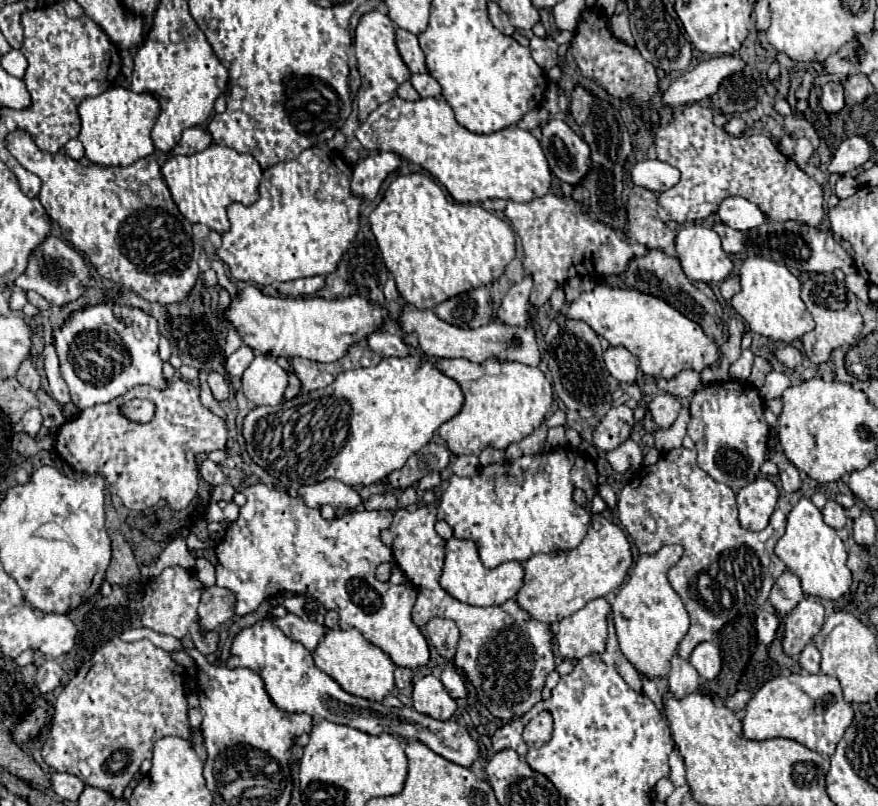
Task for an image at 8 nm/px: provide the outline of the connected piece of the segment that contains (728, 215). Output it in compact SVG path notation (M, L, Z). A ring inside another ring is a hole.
M729 197L719 205L717 215L721 221L733 229L749 231L765 223L765 213L743 197Z

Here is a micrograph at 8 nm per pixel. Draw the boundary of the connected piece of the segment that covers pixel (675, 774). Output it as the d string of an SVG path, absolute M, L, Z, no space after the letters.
M677 749L671 753L669 757L669 765L671 765L671 775L669 779L673 781L675 787L683 787L685 785L685 765L683 765L683 759L679 757Z

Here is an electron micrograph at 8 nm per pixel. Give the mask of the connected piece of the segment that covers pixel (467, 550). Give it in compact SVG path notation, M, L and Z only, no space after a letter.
M451 537L445 541L445 563L443 563L439 583L451 597L455 597L461 603L477 605L477 607L497 607L497 605L505 603L507 599L513 599L517 595L517 591L521 589L523 565L519 561L509 561L495 569L485 569L477 555L475 543L459 541L459 539Z

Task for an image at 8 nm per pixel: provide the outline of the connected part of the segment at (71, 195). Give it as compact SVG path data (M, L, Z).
M15 129L7 133L5 141L7 151L27 171L35 173L43 181L39 201L45 207L51 221L59 223L63 239L79 253L83 253L101 277L111 279L113 283L141 295L147 301L157 301L163 305L185 301L185 297L189 297L189 289L193 289L199 277L191 223L185 217L181 217L181 211L177 209L169 193L169 187L161 177L159 163L153 155L143 157L129 167L101 167L101 165L83 167L67 153L41 151L25 129Z

